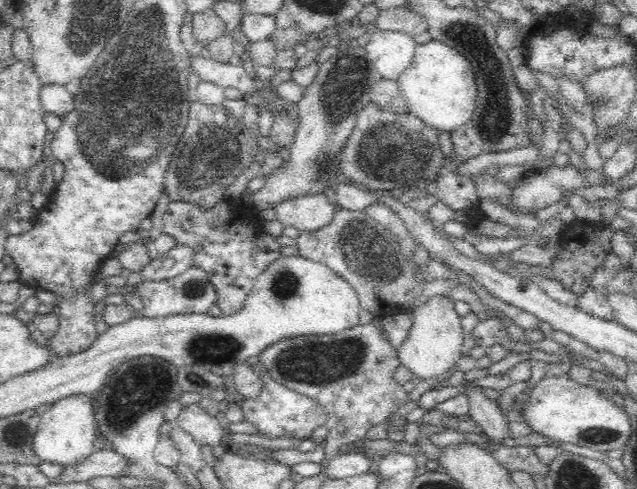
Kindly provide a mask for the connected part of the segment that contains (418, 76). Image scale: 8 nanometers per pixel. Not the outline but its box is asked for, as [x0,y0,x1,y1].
[397,40,477,133]

